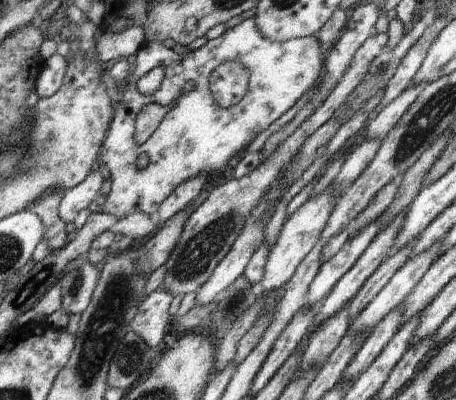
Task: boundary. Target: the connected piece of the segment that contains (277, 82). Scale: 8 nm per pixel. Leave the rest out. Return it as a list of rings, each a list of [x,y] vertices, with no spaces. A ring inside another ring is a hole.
[[[255,17],[239,23],[233,29],[226,30],[217,39],[207,41],[200,49],[184,55],[178,55],[173,49],[167,49],[161,42],[147,41],[144,47],[141,47],[131,59],[133,75],[130,76],[126,87],[127,91],[124,91],[122,95],[123,98],[114,108],[114,116],[98,156],[97,164],[103,163],[108,167],[111,180],[111,189],[106,199],[102,201],[103,212],[113,215],[113,217],[126,217],[136,212],[142,212],[156,218],[157,207],[161,206],[161,203],[168,199],[181,183],[202,174],[207,174],[209,178],[221,171],[232,163],[260,133],[287,113],[307,91],[318,86],[324,73],[325,55],[316,35],[291,39],[287,42],[277,42],[265,38],[259,32]],[[229,61],[238,62],[246,68],[249,75],[248,91],[235,106],[223,108],[214,101],[209,79],[211,73],[219,68],[219,65]],[[156,67],[162,67],[165,70],[165,79],[154,95],[142,95],[138,91],[137,83],[141,77],[146,76]],[[187,81],[195,83],[195,88],[192,91],[183,91],[183,85]],[[149,103],[169,107],[169,111],[148,141],[143,145],[137,145],[134,141],[136,116],[143,106]],[[141,153],[146,153],[151,163],[146,169],[139,170],[136,167],[136,161]]]

